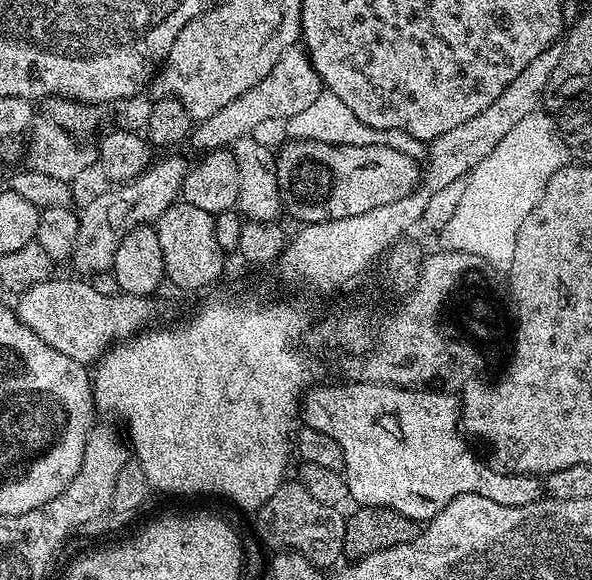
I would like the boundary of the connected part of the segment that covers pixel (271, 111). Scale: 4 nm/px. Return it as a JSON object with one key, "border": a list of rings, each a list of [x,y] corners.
{"border":[[[301,47],[289,48],[270,73],[256,82],[256,86],[252,86],[252,90],[240,94],[240,98],[228,102],[228,106],[216,110],[216,114],[208,117],[208,122],[197,121],[188,137],[189,143],[194,143],[201,150],[232,146],[240,137],[251,135],[256,126],[291,120],[293,116],[300,114],[300,110],[312,106],[312,102],[316,102],[323,91],[322,79],[309,55]]]}

